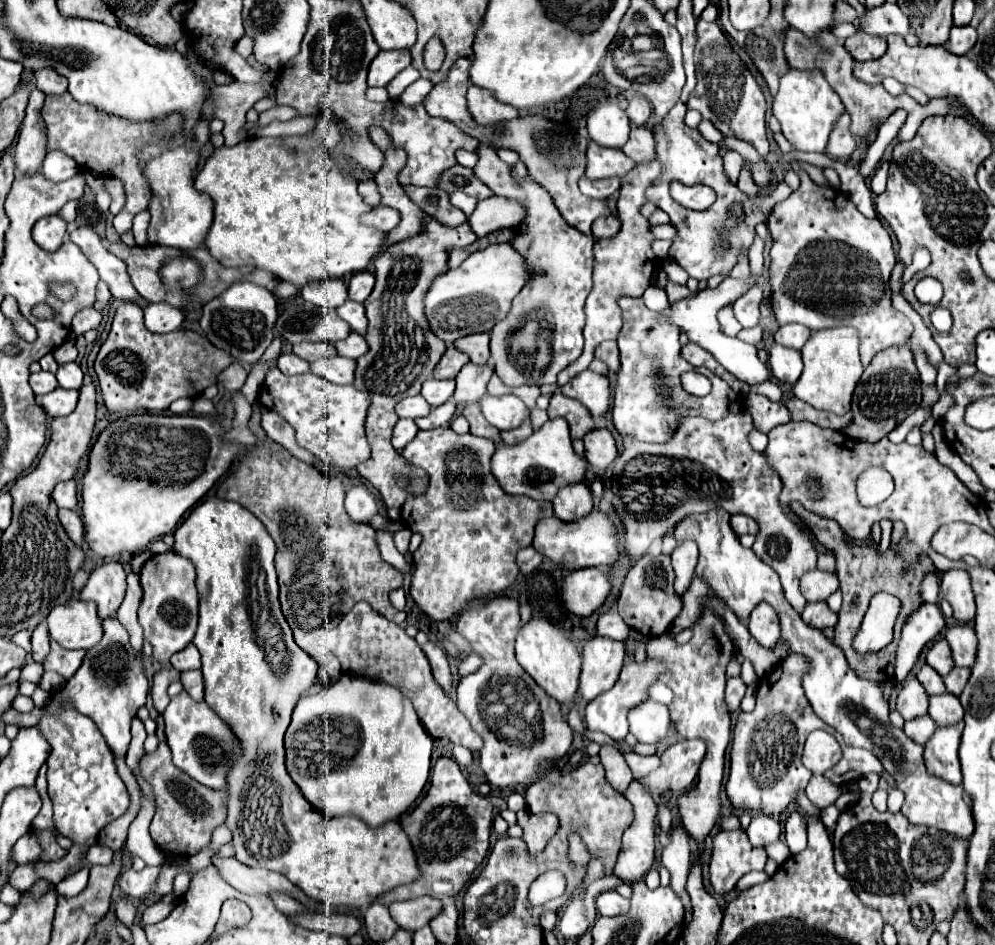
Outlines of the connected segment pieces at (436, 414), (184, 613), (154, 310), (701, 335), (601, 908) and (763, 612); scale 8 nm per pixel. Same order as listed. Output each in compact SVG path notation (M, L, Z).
M447 401L443 405L431 409L431 413L427 417L415 419L415 423L417 423L419 429L435 429L435 427L441 427L441 425L449 423L451 417L453 417L453 413L455 413L455 403Z
M167 551L151 555L141 569L143 603L139 607L139 623L143 627L145 641L153 647L153 659L167 665L171 655L185 649L197 629L197 589L195 589L195 567L189 559Z
M149 303L145 307L145 327L153 333L177 331L183 323L183 311L167 303Z
M749 277L747 281L739 281L739 279L723 279L715 289L703 289L703 291L697 291L693 297L685 297L685 299L679 299L675 303L669 303L663 311L659 311L661 315L661 321L667 323L667 325L675 325L679 327L691 343L697 343L701 345L703 349L707 349L729 373L733 373L735 377L739 377L741 381L745 381L747 385L759 385L759 383L765 383L771 379L771 373L767 369L765 363L759 361L757 357L757 349L755 345L749 345L741 339L735 339L735 337L727 337L721 327L719 327L719 321L717 321L717 313L723 305L731 305L737 297L741 297L745 291L749 291L749 287L753 287L755 281Z
M605 891L597 897L597 913L600 916L615 917L628 912L630 900L621 897L617 891Z
M759 603L749 619L749 631L751 635L767 649L771 649L777 639L781 637L781 629L779 629L779 617L777 613L771 609L769 603Z

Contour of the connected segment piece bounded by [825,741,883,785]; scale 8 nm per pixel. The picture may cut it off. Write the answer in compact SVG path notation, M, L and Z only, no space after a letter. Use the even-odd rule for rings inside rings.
M843 741L839 743L843 745L843 757L841 761L825 771L825 777L831 779L833 783L837 785L845 785L849 781L857 781L861 775L867 775L867 773L881 773L883 771L883 765L877 757L873 757L873 753L865 751L865 749L853 749L849 745L845 745Z

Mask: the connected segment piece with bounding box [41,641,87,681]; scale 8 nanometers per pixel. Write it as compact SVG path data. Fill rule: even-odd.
M51 641L51 651L43 659L43 669L45 671L55 671L63 678L69 680L81 666L86 650L67 650L63 649L57 641Z

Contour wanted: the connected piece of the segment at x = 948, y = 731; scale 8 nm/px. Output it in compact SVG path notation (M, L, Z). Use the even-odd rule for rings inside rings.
M963 723L949 727L937 727L929 743L925 745L925 765L929 775L935 775L947 783L961 783L961 765L959 765L959 741L963 733Z

